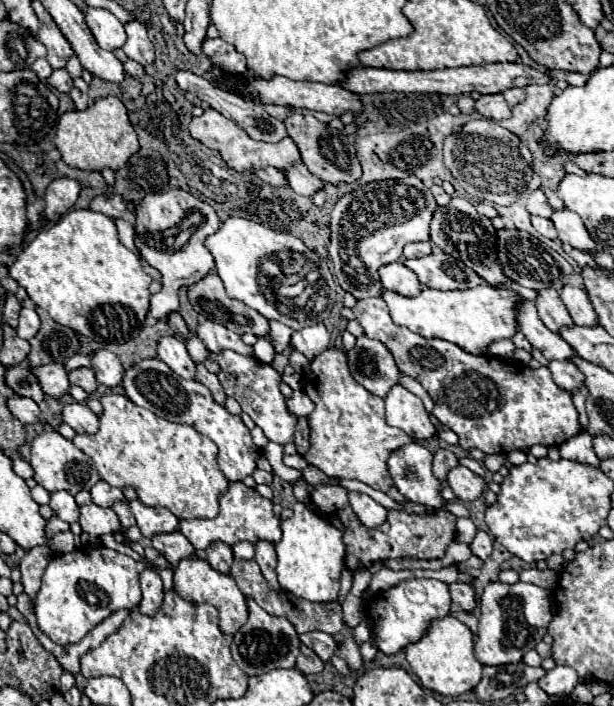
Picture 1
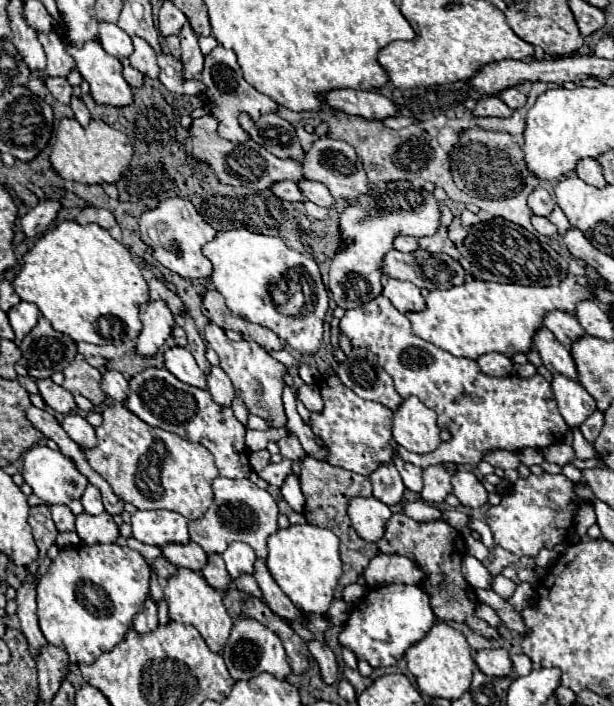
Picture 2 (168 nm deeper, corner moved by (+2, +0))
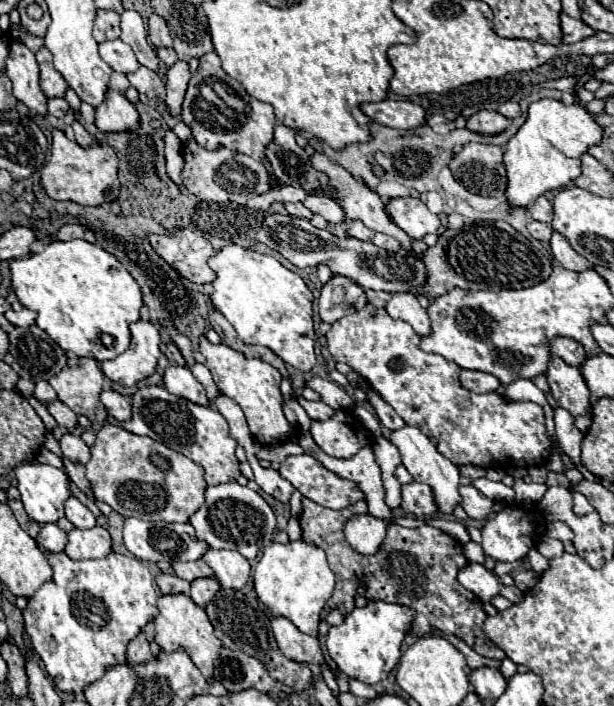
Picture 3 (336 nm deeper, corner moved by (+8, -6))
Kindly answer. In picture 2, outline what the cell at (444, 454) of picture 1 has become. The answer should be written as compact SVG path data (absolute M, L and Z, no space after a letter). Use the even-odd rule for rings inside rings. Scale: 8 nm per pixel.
M431 465L423 471L425 487L421 491L421 497L427 503L441 503L451 493L451 471L447 471L443 465Z

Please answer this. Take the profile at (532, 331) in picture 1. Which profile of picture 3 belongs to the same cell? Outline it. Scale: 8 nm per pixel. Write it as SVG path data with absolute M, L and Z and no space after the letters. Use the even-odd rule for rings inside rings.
M553 357L545 377L559 407L565 407L565 411L569 411L575 419L591 415L593 405L589 387L585 387L585 379L577 367L569 367L563 359Z

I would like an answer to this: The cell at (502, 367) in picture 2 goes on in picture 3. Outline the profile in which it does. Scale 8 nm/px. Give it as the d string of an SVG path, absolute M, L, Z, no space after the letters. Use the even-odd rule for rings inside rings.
M463 369L459 373L459 381L467 391L473 391L473 393L491 393L499 387L499 381L493 375L487 375L481 371L469 371L469 369Z

